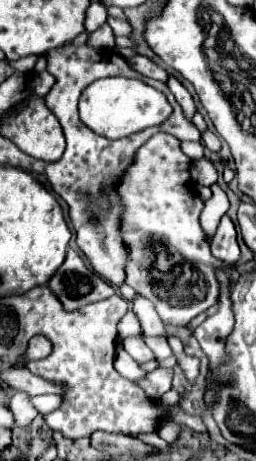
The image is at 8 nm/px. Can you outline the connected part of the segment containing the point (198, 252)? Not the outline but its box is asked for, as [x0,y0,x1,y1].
[117,133,223,327]

